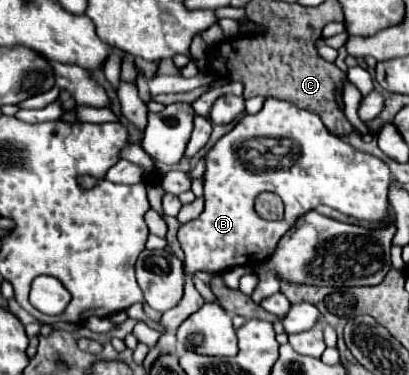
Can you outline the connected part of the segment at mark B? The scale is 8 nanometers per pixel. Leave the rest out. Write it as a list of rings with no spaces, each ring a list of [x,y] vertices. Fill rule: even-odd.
[[[266,99],[264,107],[256,115],[244,115],[238,125],[226,133],[206,155],[206,173],[204,173],[204,211],[194,221],[188,221],[178,231],[178,241],[184,251],[184,271],[186,275],[194,275],[196,271],[222,273],[230,267],[246,265],[252,267],[276,249],[280,235],[284,235],[300,215],[314,209],[316,205],[328,205],[338,209],[340,213],[354,217],[358,221],[382,223],[388,217],[388,185],[390,185],[390,169],[378,157],[358,151],[352,145],[344,143],[336,135],[332,135],[322,121],[304,109],[294,107],[288,101]],[[238,153],[252,153],[252,165],[240,159]],[[270,191],[276,193],[284,201],[284,219],[282,221],[266,221],[256,209],[254,201],[260,193]]]

